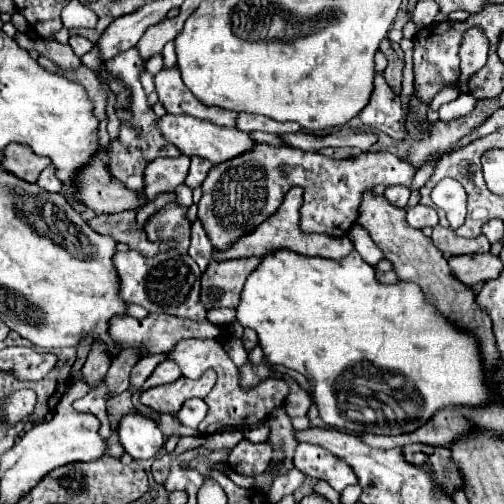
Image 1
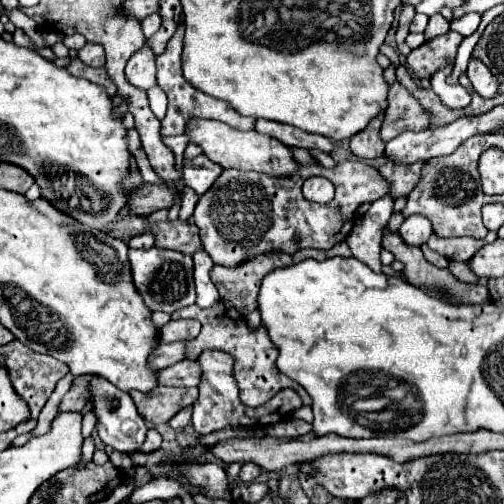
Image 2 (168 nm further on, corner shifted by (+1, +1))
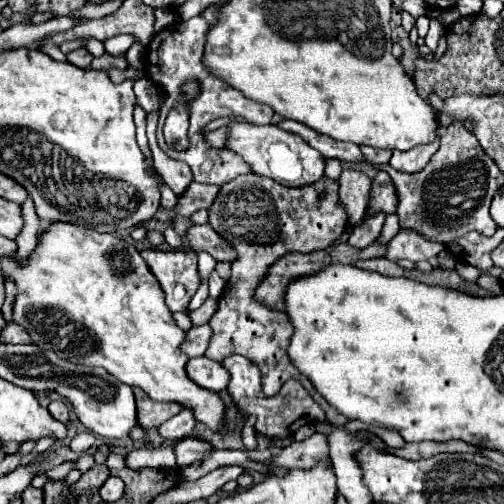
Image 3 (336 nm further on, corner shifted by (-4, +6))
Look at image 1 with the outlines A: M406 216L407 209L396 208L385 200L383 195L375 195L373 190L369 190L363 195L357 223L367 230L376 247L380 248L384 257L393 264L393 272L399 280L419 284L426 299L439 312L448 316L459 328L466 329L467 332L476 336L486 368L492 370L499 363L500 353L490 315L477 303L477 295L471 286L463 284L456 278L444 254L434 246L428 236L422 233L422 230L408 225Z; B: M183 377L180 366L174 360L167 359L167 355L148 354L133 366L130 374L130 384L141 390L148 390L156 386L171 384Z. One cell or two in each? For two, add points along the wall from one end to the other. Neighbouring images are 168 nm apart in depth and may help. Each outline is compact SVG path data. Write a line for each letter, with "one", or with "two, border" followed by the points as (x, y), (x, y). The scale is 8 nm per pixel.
A: one
B: two, border (166, 359), (151, 372), (141, 387)

